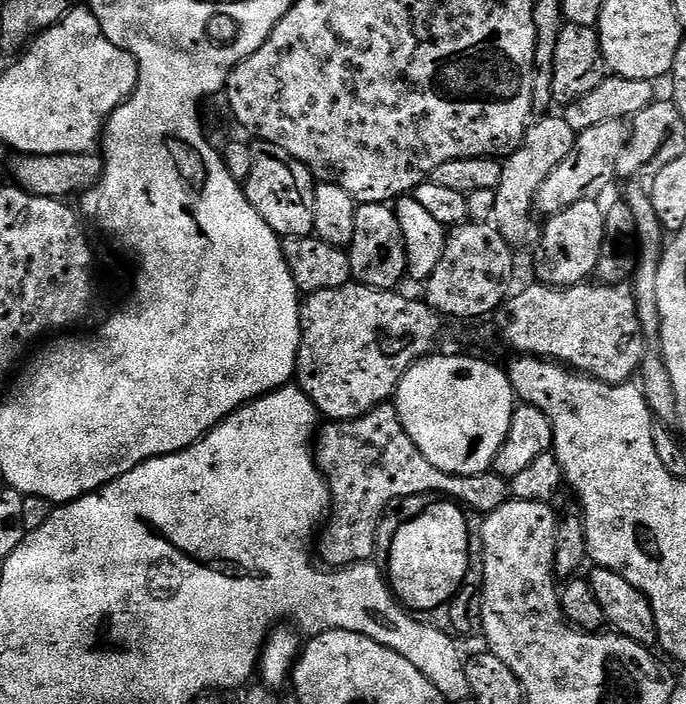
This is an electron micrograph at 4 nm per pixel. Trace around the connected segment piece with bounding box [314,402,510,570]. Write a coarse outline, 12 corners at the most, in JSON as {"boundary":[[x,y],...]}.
{"boundary":[[385,402],[314,437],[332,491],[318,556],[373,559],[384,511],[441,492],[479,514],[510,499],[491,470],[451,476]]}

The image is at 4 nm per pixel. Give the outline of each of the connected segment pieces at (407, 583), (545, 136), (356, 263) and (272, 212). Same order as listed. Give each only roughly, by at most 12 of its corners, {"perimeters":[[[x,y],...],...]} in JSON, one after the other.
{"perimeters":[[[432,504],[396,532],[386,576],[413,613],[468,576],[468,520]],[[563,115],[529,123],[503,161],[491,223],[531,238],[538,190],[574,150]],[[362,204],[352,280],[392,290],[408,270],[395,211]],[[251,145],[242,184],[281,238],[313,235],[312,171],[282,146]]]}

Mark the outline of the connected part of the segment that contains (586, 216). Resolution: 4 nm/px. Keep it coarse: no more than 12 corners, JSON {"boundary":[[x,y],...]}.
{"boundary":[[596,200],[543,221],[535,279],[568,288],[595,273],[605,209]]}

